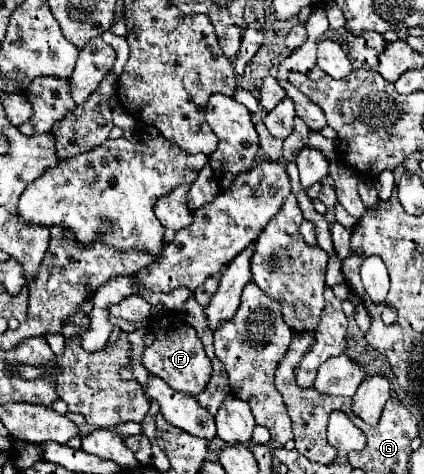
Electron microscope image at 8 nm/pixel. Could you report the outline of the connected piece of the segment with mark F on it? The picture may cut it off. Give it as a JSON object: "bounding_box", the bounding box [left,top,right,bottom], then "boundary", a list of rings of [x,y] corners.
{"bounding_box":[143,315,211,397],"boundary":[[[169,315],[169,317],[163,317],[163,319],[153,319],[151,321],[151,331],[155,333],[155,341],[153,341],[151,347],[147,347],[143,351],[145,369],[151,375],[161,377],[175,391],[189,393],[193,397],[199,395],[211,379],[211,361],[205,355],[203,343],[197,337],[195,329],[181,323],[179,317]]]}

